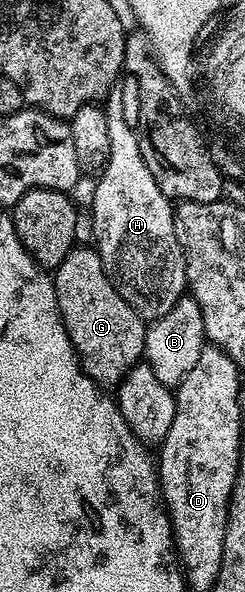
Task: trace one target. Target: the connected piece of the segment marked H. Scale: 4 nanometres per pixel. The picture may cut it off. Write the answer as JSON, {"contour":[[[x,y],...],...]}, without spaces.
{"contour":[[[112,90],[105,97],[105,111],[109,122],[109,162],[98,177],[99,185],[93,189],[93,204],[89,209],[95,223],[94,247],[97,249],[105,274],[113,282],[117,294],[129,302],[129,306],[145,322],[164,316],[185,294],[187,267],[183,247],[177,242],[175,233],[175,209],[172,201],[157,186],[145,158],[141,154],[138,131],[127,121],[127,104],[119,90]]]}

